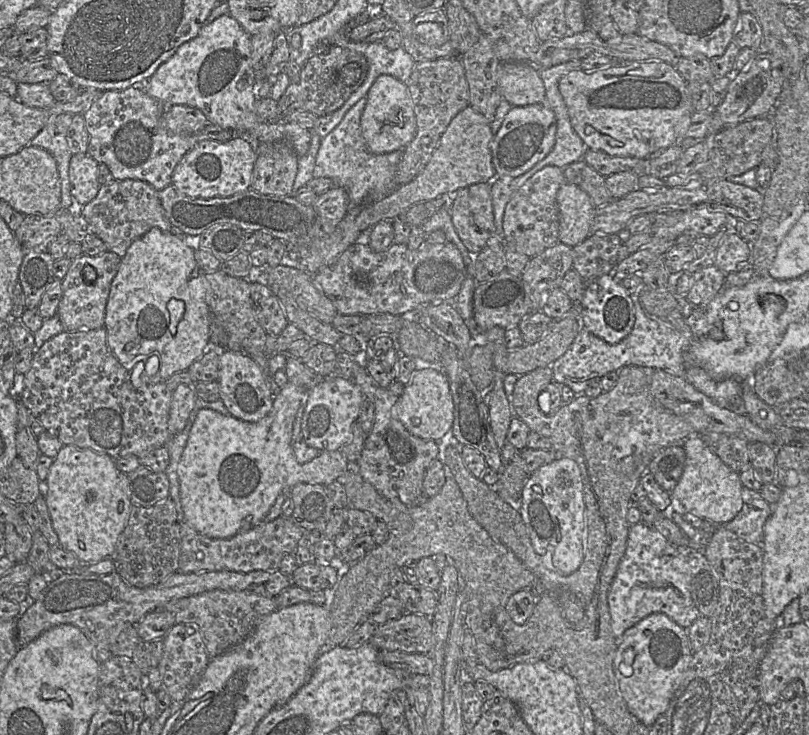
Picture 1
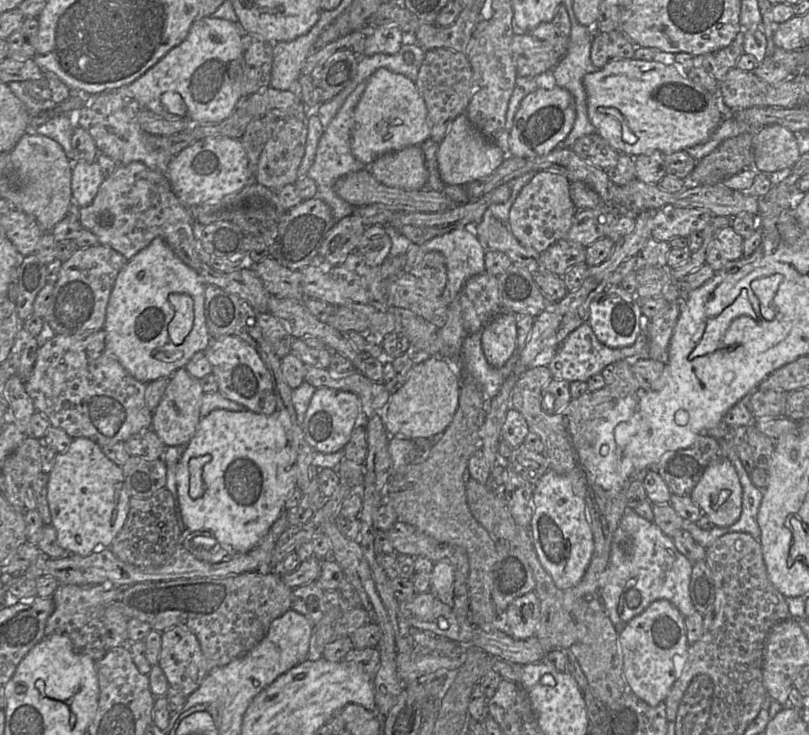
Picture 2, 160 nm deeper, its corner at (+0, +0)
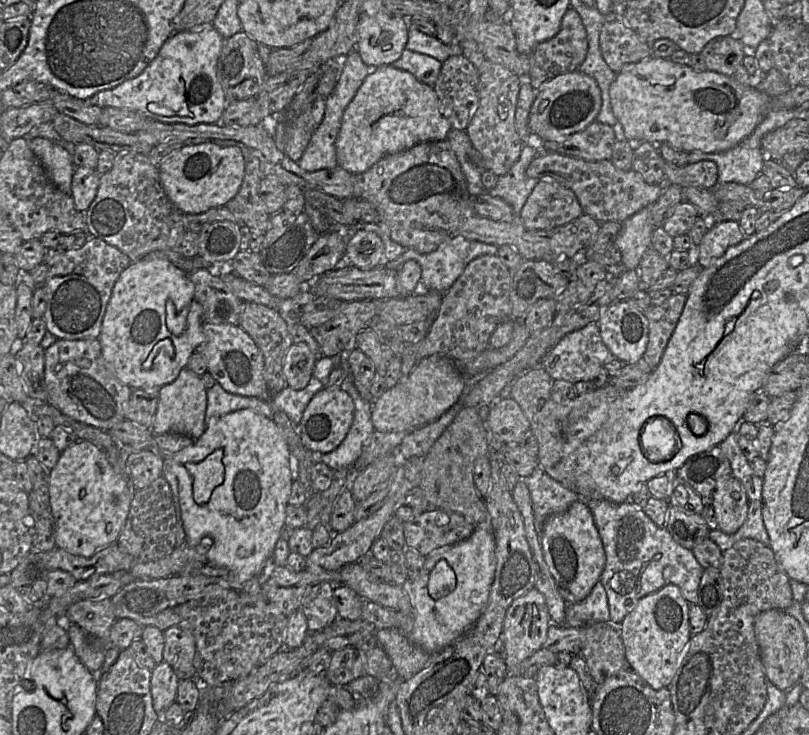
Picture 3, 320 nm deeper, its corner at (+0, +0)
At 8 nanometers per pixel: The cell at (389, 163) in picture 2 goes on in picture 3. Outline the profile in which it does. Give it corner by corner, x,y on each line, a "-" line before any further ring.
421,142
401,152
388,154
363,173
353,175
354,197
370,202
378,212
380,224
389,232
390,238
405,249
419,253
433,252
443,242
457,236
468,240
481,241
496,246
510,245
521,255
523,260
546,260
554,264
555,258
565,254
573,258
575,254
586,249
596,237
601,223
588,214
582,213
571,222
551,230
530,231
525,229
521,218
514,215
511,220
494,221
478,215
472,206
472,195
460,163
450,147
449,142

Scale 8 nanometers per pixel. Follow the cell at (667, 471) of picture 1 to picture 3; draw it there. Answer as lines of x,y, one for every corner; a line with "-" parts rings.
720,446
688,459
675,474
688,483
704,500
709,501
721,478
732,475
730,462

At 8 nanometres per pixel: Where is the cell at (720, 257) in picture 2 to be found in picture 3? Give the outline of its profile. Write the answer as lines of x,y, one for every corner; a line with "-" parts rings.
738,222
715,223
707,230
699,244
698,265
708,267
715,259
723,256
729,247
737,245
744,238

